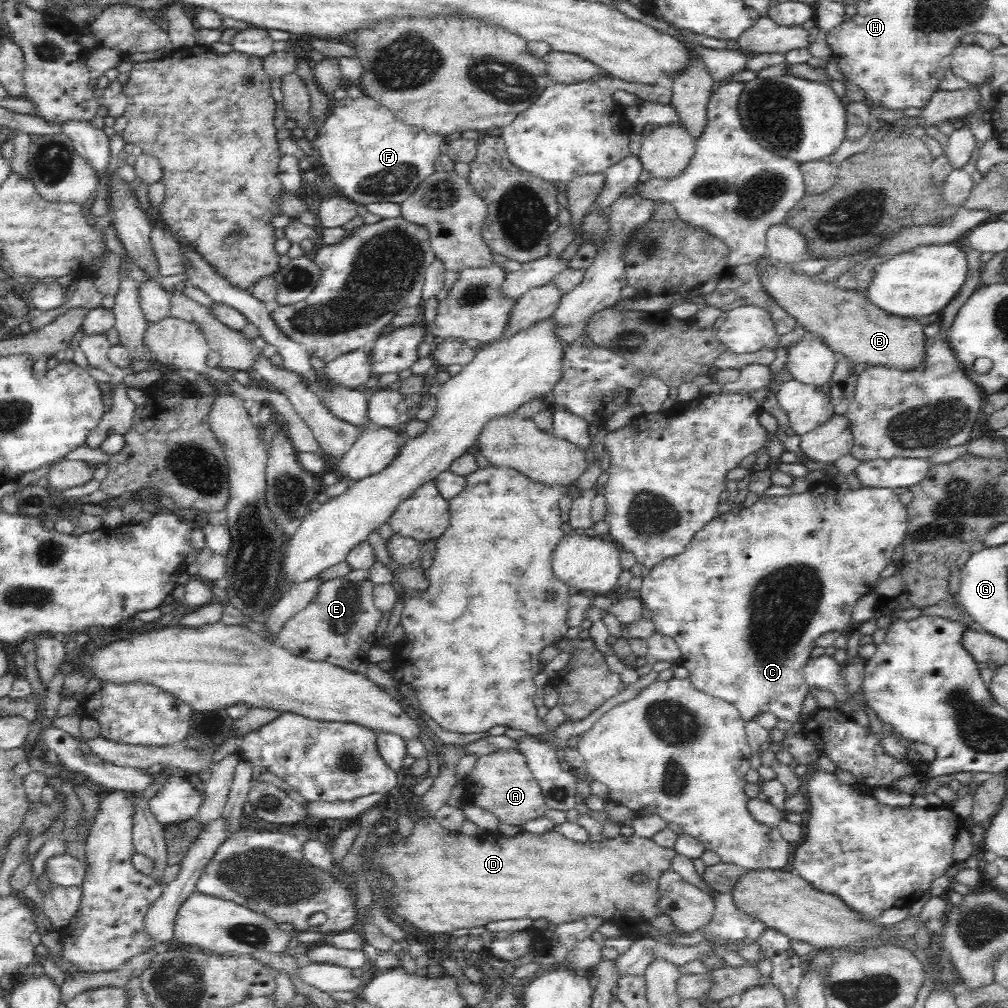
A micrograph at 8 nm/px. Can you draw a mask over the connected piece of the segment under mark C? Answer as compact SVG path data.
M830 479L809 486L803 494L791 496L760 497L751 508L740 510L734 515L730 511L723 516L712 520L694 536L691 544L684 552L670 558L660 560L648 574L643 577L640 595L642 601L652 612L651 619L655 624L656 633L663 634L676 641L680 649L679 662L688 670L688 676L694 688L708 693L710 696L728 701L740 713L742 720L753 720L763 712L772 713L779 721L790 726L800 724L800 734L807 723L808 717L803 714L804 701L811 686L803 677L803 668L810 659L810 652L816 646L818 636L832 630L850 632L855 625L850 622L850 614L860 598L874 591L876 578L884 570L884 566L892 559L894 548L903 543L907 536L907 514L904 504L900 503L899 496L888 488L860 488L851 490L838 488Z

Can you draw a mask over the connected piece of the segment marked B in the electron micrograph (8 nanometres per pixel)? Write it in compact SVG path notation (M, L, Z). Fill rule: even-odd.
M772 262L761 276L761 284L765 291L784 309L791 314L798 325L802 325L822 339L832 352L842 355L854 364L865 364L867 367L884 366L902 371L923 371L927 359L927 338L924 334L924 326L910 318L890 315L882 309L874 306L868 298L856 293L854 289L838 289L833 282L814 283L812 277L796 275L784 268L784 263Z

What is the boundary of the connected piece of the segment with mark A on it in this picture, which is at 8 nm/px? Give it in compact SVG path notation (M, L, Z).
M519 750L496 751L479 756L474 770L462 780L465 798L484 810L493 812L501 822L523 825L528 820L544 817L549 808L544 803L544 795L532 776L526 757Z

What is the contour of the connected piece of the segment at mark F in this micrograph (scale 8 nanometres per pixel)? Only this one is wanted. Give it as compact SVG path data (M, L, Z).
M364 94L362 98L337 100L329 110L324 126L319 129L313 140L322 162L322 172L327 181L342 192L342 196L349 201L359 204L372 204L372 202L401 203L416 190L425 178L434 172L434 162L440 155L440 145L445 138L440 135L428 133L420 128L406 125L398 121L393 113L376 100Z

